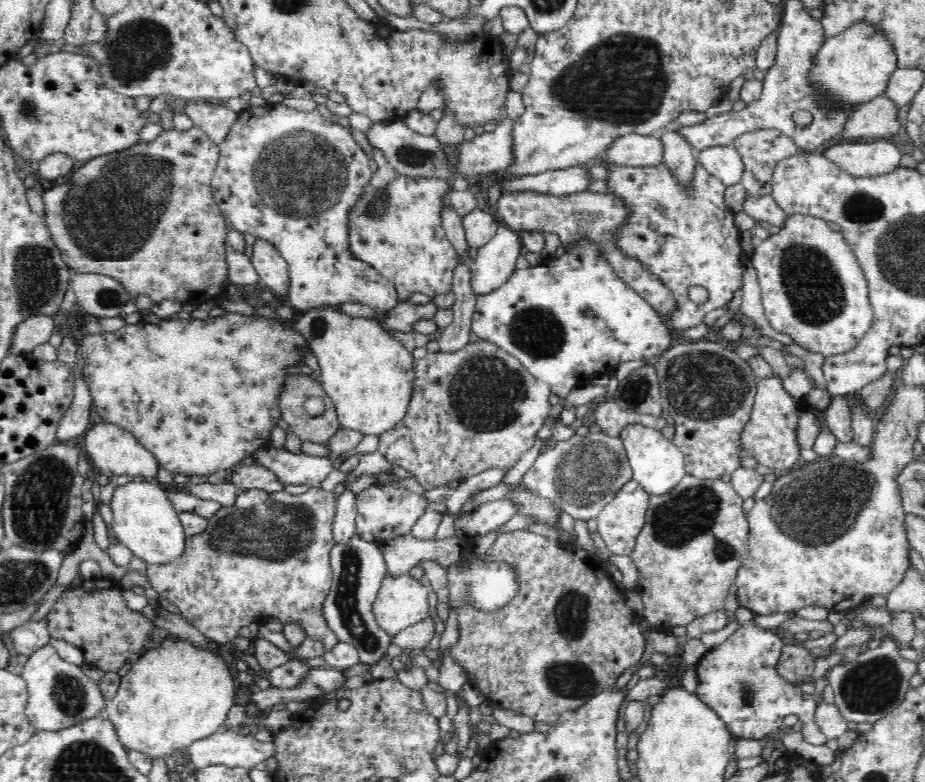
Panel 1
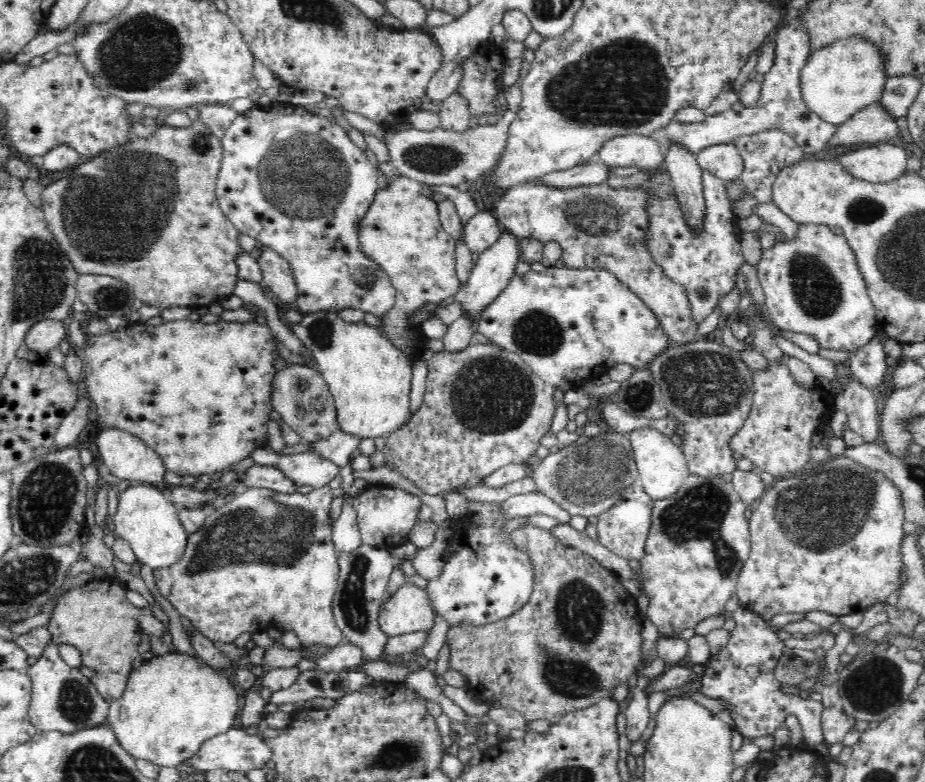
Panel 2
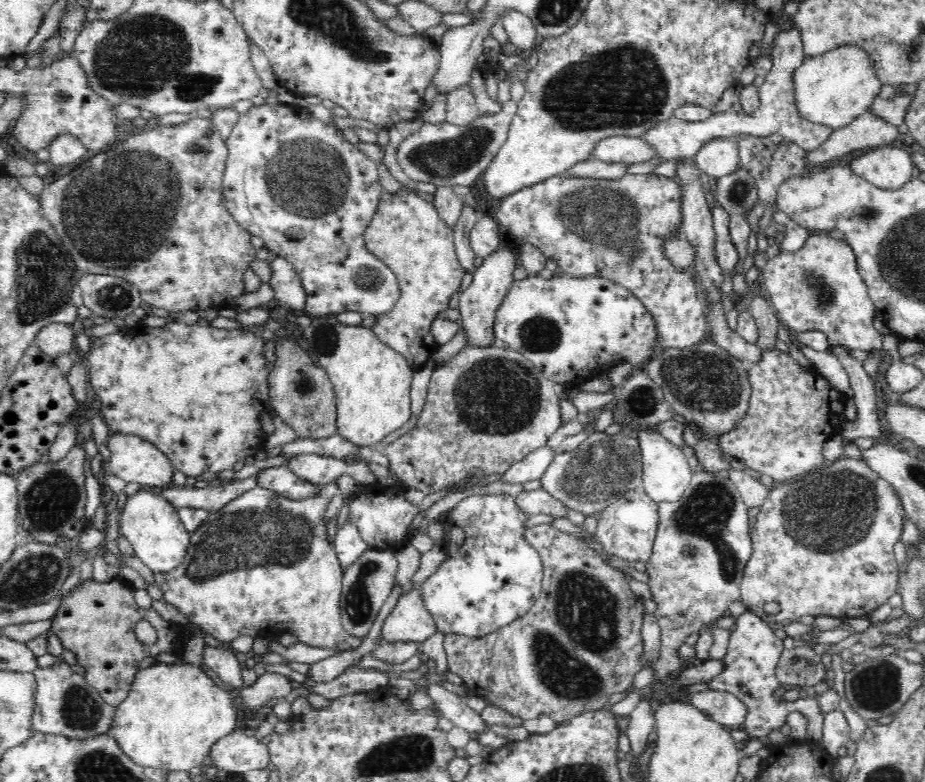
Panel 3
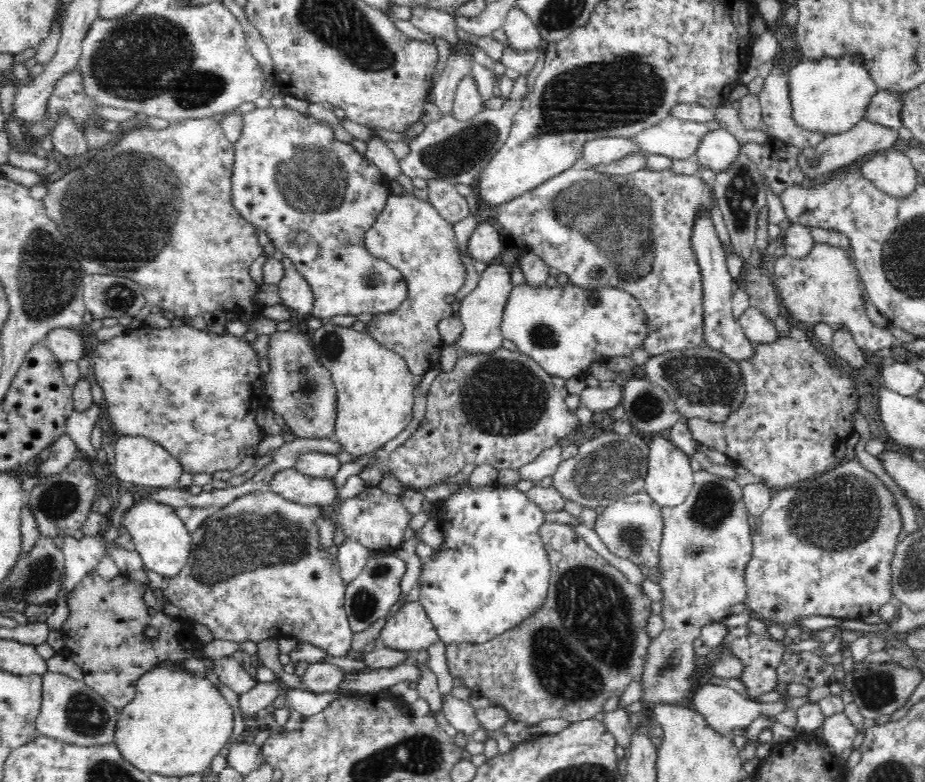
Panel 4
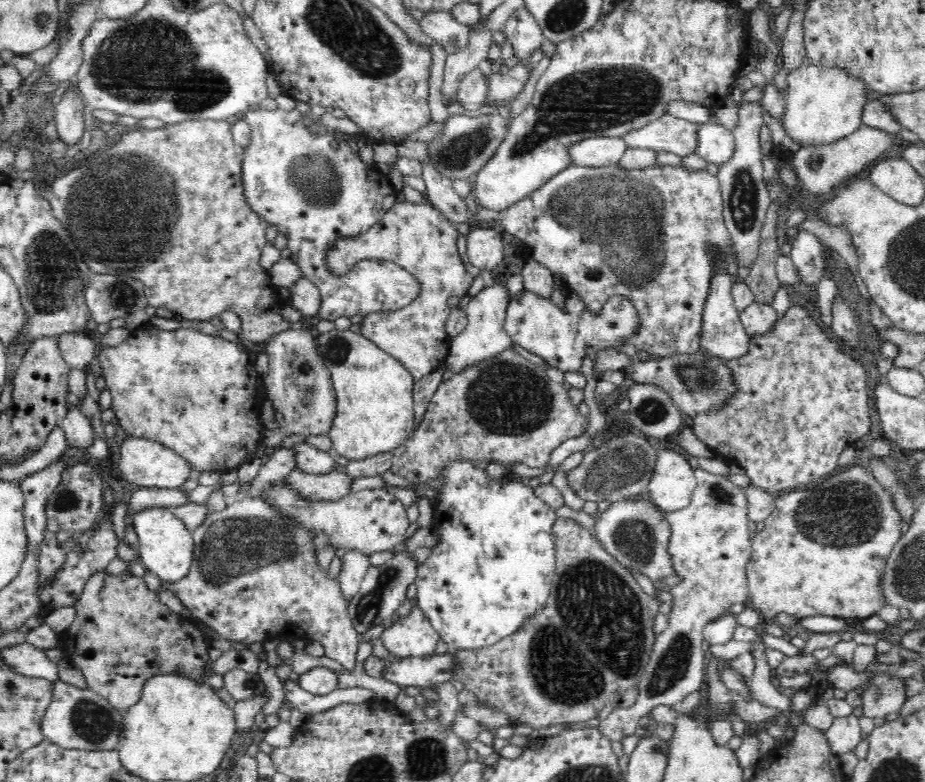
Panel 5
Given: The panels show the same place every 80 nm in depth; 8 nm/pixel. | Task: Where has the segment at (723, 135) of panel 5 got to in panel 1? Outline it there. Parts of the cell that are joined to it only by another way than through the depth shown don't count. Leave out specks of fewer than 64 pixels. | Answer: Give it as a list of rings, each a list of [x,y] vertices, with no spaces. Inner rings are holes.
[[[732,145],[702,149],[695,158],[724,186],[730,187],[741,182],[745,166],[739,152]]]

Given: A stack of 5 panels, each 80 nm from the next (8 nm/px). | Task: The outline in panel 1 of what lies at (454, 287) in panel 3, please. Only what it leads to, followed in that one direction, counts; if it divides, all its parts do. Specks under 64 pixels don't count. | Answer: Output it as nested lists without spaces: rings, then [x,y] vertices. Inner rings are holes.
[[[377,150],[373,154],[376,170],[371,174],[376,179],[368,180],[368,184],[362,186],[362,192],[358,192],[357,199],[347,210],[347,250],[351,258],[365,262],[376,273],[394,283],[400,302],[408,302],[412,292],[422,292],[430,298],[448,293],[453,270],[457,268],[457,254],[442,228],[441,216],[445,206],[444,196],[447,196],[448,190],[452,190],[454,178],[436,175],[414,178],[403,175],[387,164],[387,160]]]

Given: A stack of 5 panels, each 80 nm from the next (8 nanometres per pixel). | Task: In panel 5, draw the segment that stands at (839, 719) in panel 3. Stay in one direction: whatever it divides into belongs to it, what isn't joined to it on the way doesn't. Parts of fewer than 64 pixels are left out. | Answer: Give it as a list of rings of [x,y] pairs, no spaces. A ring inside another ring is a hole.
[[[852,714],[834,717],[832,724],[822,733],[834,755],[853,752],[861,739],[859,716]]]

